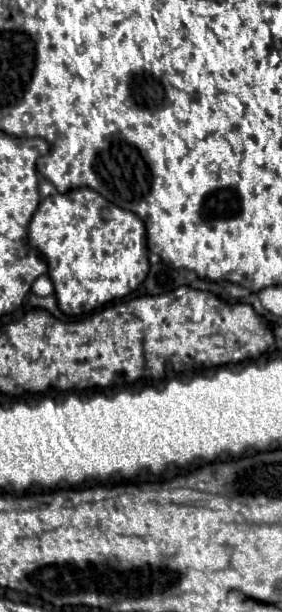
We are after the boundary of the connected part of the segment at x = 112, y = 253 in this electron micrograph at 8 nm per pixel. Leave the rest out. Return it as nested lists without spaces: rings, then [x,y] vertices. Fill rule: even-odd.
[[[89,187],[41,199],[31,223],[29,243],[49,265],[55,297],[65,315],[83,315],[135,291],[149,273],[145,223]]]

